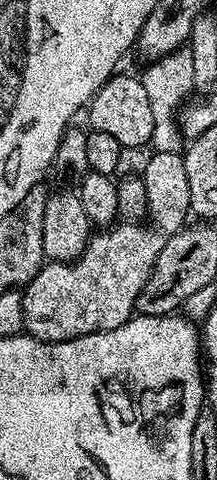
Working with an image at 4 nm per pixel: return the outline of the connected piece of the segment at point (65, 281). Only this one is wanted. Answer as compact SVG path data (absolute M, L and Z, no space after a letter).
M155 151L149 165L145 165L141 178L147 198L146 222L119 221L106 229L96 230L87 240L87 247L72 263L44 262L37 277L33 277L33 281L29 281L27 286L22 288L26 334L41 341L60 343L94 331L117 329L117 325L125 325L125 321L129 321L136 314L135 302L153 273L153 265L161 249L165 249L165 241L169 241L171 235L176 235L188 222L187 215L192 214L189 176L185 174L185 161L180 152Z

